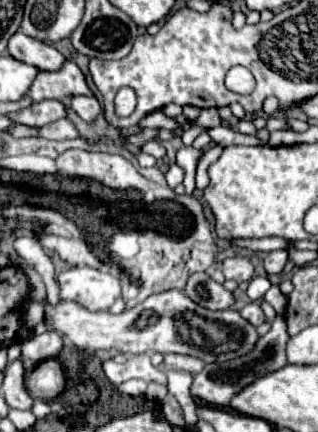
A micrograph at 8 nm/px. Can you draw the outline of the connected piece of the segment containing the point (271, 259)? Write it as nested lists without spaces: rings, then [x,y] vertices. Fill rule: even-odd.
[[[287,250],[269,252],[267,258],[265,258],[265,270],[267,270],[267,274],[281,274],[285,262],[287,262]]]

